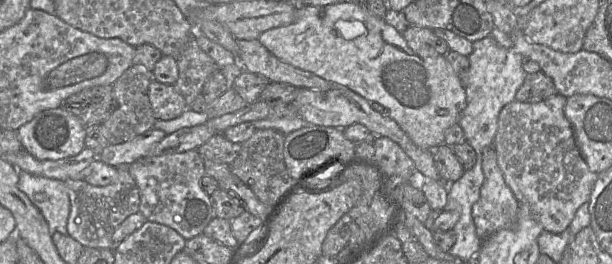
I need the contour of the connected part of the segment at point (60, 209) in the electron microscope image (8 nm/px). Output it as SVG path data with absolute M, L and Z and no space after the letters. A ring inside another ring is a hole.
M19 171L18 188L28 196L30 201L43 214L52 235L56 232L64 235L68 234L67 222L70 213L70 198L63 181Z

